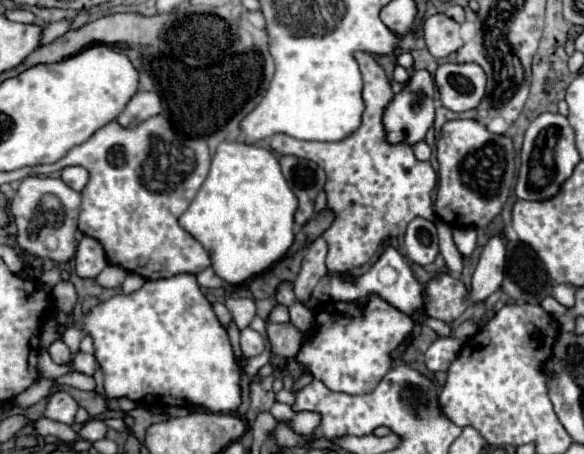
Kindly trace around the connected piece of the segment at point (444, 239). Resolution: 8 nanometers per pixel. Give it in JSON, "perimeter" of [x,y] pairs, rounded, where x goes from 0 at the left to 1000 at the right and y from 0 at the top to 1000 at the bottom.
{"perimeter":[[[745,487],[745,496],[748,496],[748,513],[752,513],[752,548],[755,548],[755,562],[759,562],[759,570],[762,570],[762,584],[765,584],[765,593],[776,601],[776,606],[786,606],[789,601],[789,593],[793,593],[793,584],[789,584],[789,575],[793,575],[793,566],[789,566],[789,557],[783,553],[783,544],[779,544],[779,535],[776,535],[776,504],[762,491],[762,487]]]}

